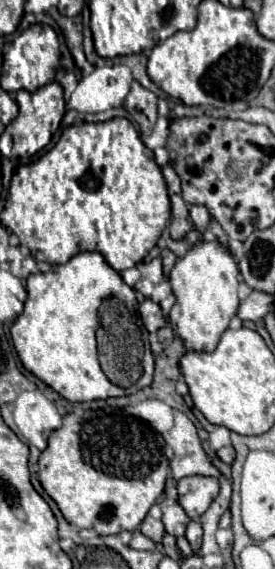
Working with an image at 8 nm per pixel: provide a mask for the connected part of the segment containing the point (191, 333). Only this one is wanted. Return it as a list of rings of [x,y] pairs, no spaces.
[[[201,241],[185,257],[177,259],[169,275],[169,283],[177,297],[169,319],[175,337],[183,341],[187,351],[211,353],[217,347],[221,333],[229,327],[239,307],[237,273],[235,259],[217,241]]]

